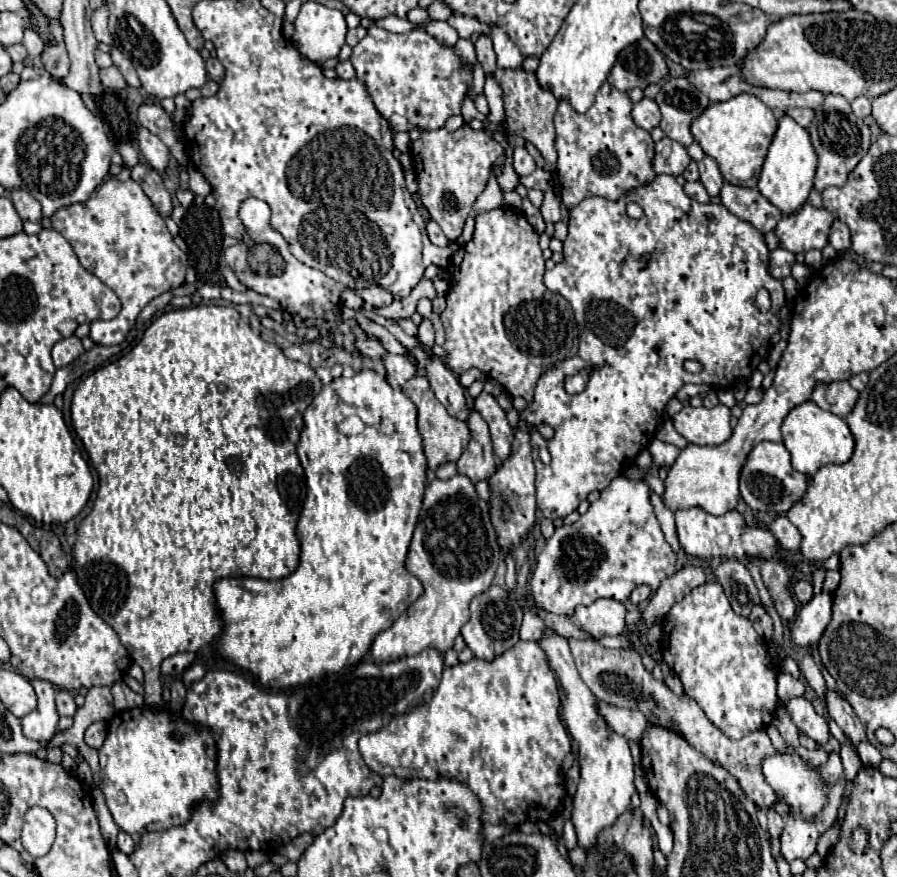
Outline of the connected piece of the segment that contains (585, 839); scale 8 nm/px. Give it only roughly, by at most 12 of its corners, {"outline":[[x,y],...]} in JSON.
{"outline":[[568,641],[538,645],[564,689],[562,719],[578,745],[572,823],[578,847],[630,809],[628,741],[608,729]]}

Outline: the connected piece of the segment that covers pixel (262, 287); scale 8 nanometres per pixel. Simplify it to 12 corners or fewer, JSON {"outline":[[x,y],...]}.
{"outline":[[240,205],[238,281],[304,319],[340,319],[340,283],[290,255],[270,207]]}

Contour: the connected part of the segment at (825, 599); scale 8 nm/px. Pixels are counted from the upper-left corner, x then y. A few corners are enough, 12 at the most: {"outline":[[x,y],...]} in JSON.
{"outline":[[812,597],[790,623],[796,647],[816,645],[832,619],[832,597]]}

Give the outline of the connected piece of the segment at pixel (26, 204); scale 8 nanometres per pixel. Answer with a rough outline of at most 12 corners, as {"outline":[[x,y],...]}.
{"outline":[[14,189],[10,199],[22,219],[40,221],[40,203],[26,191]]}

